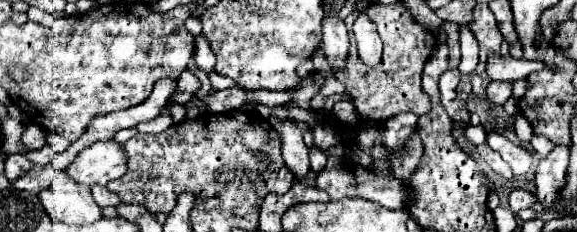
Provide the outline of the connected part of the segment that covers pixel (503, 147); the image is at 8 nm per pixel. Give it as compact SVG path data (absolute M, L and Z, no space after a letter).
M494 132L488 134L486 142L490 144L492 150L498 150L500 156L510 164L510 168L512 168L512 172L514 172L516 178L528 174L528 168L534 162L534 152L530 152L530 150L526 150L522 146L516 146L506 136L494 134Z

